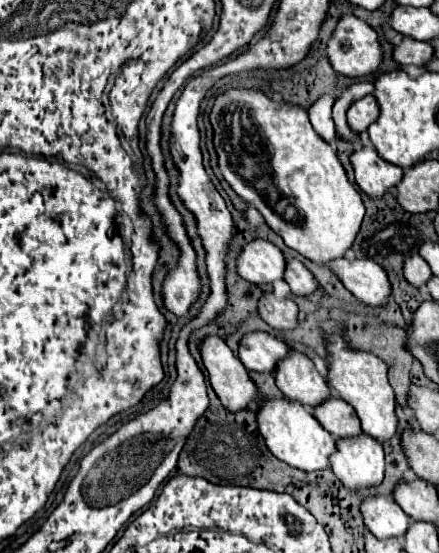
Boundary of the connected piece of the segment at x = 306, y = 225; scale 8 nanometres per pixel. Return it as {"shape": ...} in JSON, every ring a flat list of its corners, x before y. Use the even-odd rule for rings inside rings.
{"shape":[[237,87,215,97,209,121,213,125,213,145,223,179,245,203,251,203,263,215,267,225,283,237,285,245,323,265,327,265,331,259,343,257,359,231,365,205,359,191,349,183,337,151,311,127,307,111,295,103,277,103,261,89]]}

